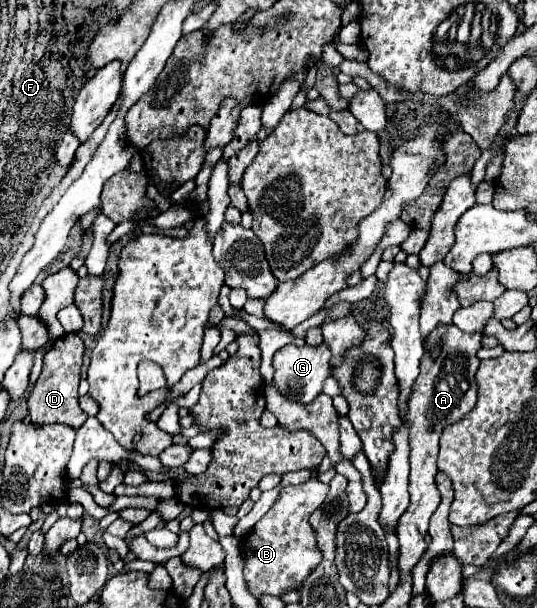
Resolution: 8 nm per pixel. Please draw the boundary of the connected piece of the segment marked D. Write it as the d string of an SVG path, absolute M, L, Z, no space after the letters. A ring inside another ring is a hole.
M64 334L60 336L54 346L44 356L44 368L40 378L36 380L30 396L28 396L28 416L32 424L66 424L70 428L80 428L88 418L78 404L78 382L80 382L80 368L82 368L84 344L78 334Z

